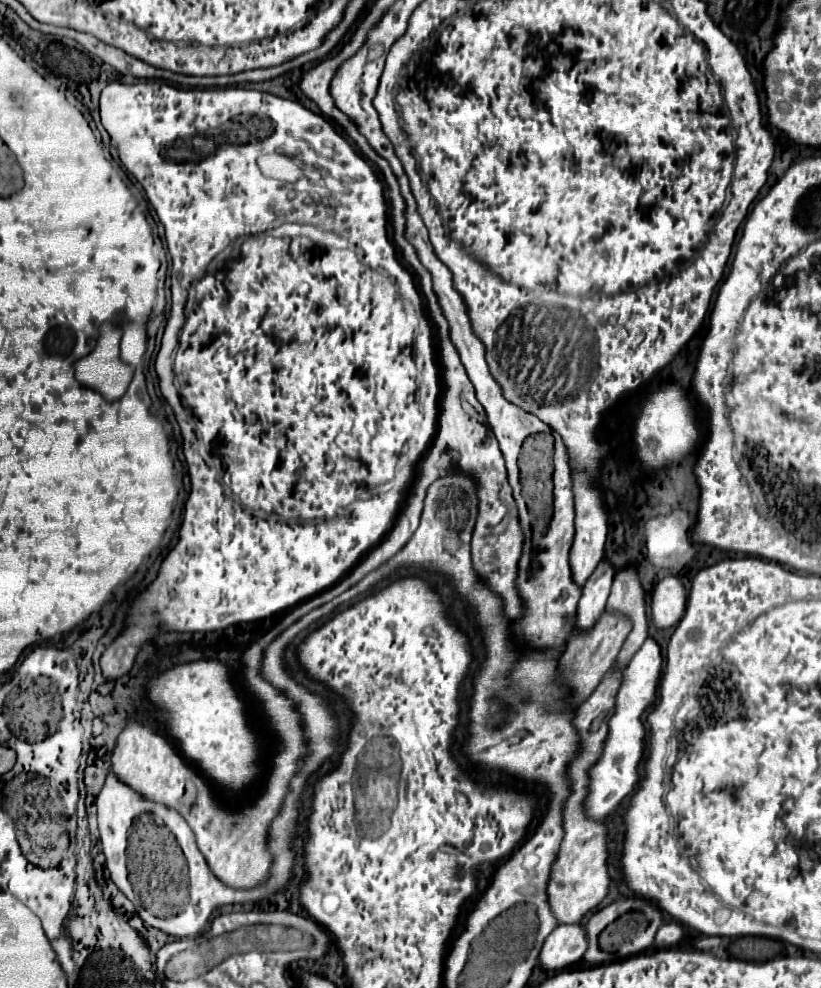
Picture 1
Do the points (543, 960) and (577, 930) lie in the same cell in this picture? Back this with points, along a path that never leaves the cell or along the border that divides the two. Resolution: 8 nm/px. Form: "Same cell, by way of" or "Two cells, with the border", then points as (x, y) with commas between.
Same cell, by way of (549, 957), (559, 940)

